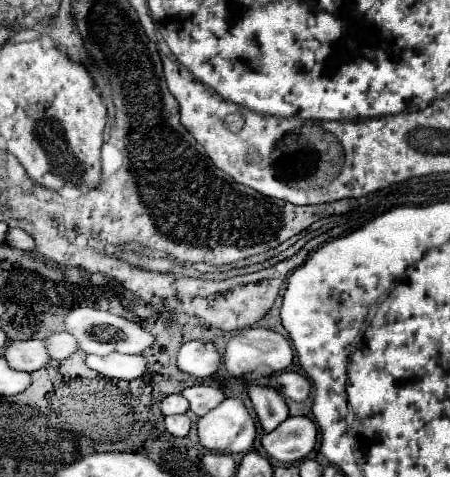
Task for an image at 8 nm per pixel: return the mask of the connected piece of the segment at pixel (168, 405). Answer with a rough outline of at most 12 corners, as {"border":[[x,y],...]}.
{"border":[[167,395],[161,401],[163,415],[179,415],[189,409],[183,395]]}

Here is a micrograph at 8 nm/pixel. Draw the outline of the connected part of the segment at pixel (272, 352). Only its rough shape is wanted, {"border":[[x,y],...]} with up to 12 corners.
{"border":[[249,327],[227,341],[223,365],[245,381],[293,361],[283,335]]}

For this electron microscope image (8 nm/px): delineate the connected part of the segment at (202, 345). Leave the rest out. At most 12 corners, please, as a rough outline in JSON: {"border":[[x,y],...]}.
{"border":[[189,341],[177,367],[197,379],[215,375],[221,357],[213,343]]}

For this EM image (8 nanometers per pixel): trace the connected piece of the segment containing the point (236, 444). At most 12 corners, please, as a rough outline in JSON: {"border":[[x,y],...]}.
{"border":[[229,397],[197,421],[199,443],[247,453],[253,433],[243,401]]}

